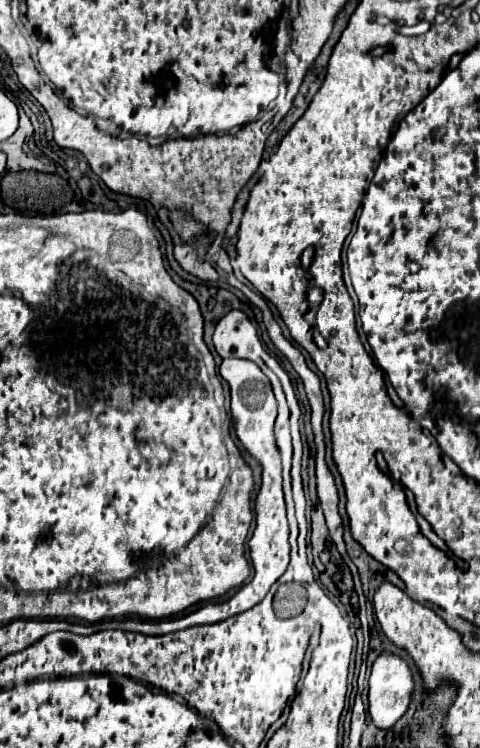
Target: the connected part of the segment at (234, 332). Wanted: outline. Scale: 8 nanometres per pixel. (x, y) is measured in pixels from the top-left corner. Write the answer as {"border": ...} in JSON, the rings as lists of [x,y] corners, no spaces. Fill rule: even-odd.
{"border":[[[240,309],[228,311],[214,329],[214,349],[220,357],[240,357],[254,363],[262,361],[264,345],[258,337],[257,326]]]}

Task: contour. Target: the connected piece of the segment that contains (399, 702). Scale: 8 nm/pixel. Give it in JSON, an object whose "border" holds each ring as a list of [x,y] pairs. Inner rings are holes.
{"border":[[[380,655],[368,679],[370,715],[378,729],[390,729],[406,711],[412,693],[412,673],[396,655]]]}

